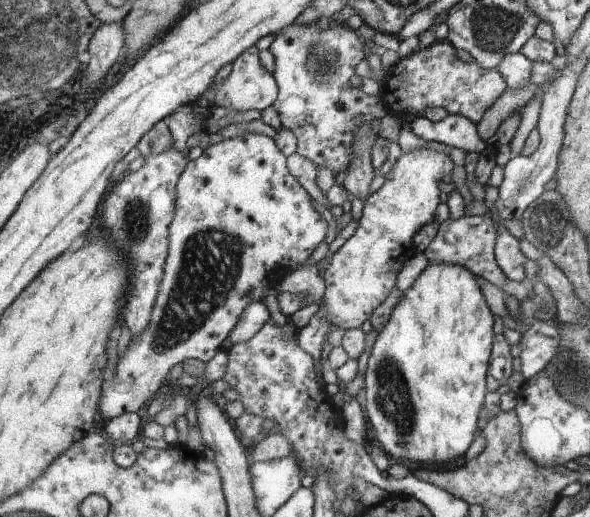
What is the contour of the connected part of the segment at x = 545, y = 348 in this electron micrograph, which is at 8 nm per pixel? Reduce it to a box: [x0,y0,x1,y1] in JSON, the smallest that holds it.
[520,319,560,381]

